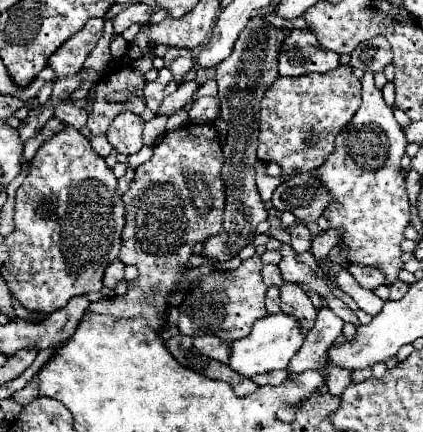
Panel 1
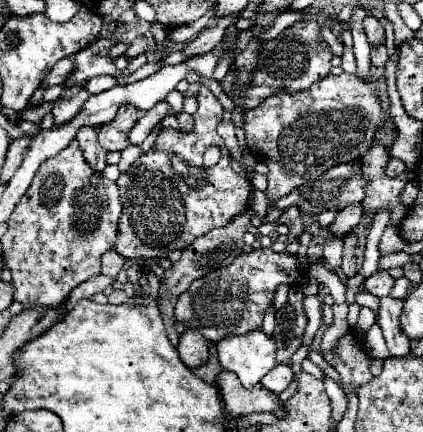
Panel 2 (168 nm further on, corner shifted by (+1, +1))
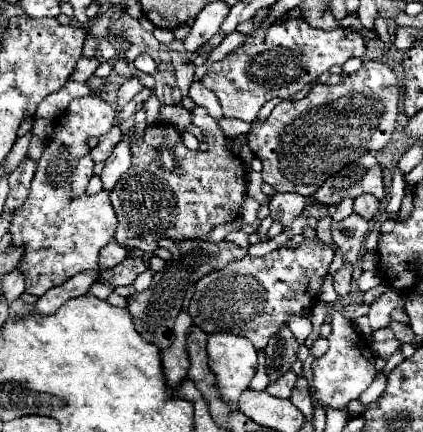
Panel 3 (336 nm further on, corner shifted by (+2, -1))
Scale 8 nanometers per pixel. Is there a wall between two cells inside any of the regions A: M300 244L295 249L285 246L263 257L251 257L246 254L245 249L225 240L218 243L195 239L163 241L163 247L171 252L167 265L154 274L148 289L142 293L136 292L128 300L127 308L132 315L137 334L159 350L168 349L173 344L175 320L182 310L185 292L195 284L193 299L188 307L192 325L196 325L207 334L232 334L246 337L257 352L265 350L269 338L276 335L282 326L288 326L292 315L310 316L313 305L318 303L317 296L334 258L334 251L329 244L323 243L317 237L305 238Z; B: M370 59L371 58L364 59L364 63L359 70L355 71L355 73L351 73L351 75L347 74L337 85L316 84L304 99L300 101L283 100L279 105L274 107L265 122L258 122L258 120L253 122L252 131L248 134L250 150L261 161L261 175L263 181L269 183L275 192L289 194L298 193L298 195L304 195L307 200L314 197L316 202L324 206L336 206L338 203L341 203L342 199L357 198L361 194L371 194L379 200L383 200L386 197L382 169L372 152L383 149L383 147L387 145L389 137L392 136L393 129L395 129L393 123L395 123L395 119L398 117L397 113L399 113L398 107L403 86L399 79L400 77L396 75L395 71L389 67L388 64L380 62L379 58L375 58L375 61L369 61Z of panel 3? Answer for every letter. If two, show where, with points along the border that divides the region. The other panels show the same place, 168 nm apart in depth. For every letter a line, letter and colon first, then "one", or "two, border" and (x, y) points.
A: two, border (245, 252), (241, 257), (229, 262), (222, 269), (212, 270), (205, 274), (195, 284)
B: two, border (371, 152), (365, 152), (329, 176), (314, 192), (314, 196)

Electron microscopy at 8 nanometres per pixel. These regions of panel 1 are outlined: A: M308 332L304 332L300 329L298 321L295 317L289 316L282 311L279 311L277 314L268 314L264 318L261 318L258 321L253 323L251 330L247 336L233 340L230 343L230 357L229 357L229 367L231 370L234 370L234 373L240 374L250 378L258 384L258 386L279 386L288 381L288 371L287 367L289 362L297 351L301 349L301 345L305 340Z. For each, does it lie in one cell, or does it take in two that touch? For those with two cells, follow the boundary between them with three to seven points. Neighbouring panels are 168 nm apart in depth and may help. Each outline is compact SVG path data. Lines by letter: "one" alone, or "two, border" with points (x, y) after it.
A: two, border (285, 369), (272, 369), (258, 373), (252, 379)

